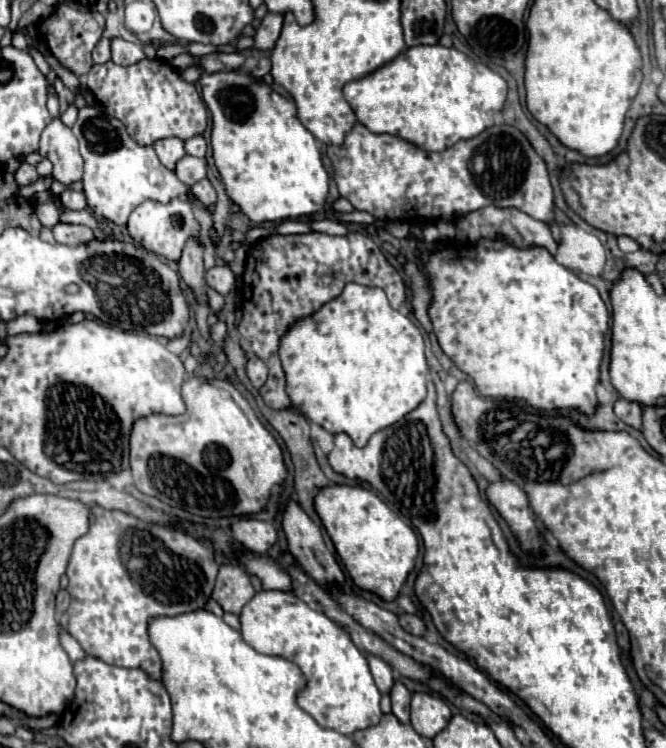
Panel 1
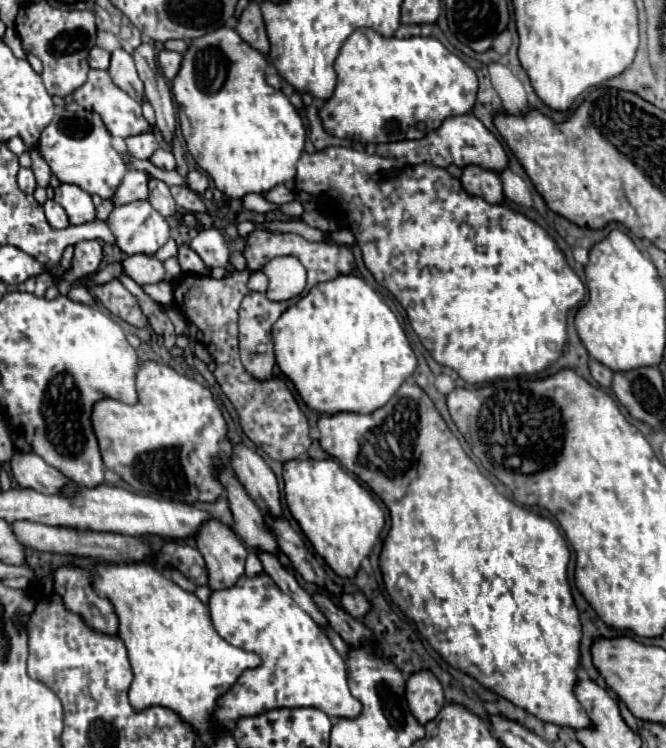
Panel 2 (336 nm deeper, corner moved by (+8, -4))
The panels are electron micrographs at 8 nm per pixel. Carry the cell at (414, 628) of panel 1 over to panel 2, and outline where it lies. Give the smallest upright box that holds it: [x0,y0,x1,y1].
[339,592,369,618]

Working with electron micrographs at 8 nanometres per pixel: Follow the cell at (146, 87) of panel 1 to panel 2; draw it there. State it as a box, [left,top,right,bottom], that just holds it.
[73,70,151,138]

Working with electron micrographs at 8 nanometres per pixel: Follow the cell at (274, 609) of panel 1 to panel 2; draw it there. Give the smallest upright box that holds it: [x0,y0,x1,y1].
[207,574,361,730]

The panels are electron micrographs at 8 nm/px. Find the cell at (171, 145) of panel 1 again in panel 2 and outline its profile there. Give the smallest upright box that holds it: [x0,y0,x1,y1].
[125,132,159,160]

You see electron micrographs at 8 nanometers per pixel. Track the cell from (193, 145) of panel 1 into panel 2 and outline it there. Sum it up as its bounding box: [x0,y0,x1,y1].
[149,148,175,170]

